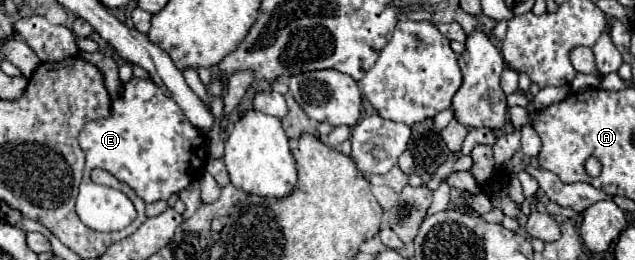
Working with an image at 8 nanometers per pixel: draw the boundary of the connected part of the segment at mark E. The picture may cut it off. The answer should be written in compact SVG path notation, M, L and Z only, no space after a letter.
M140 78L124 84L122 94L112 100L110 118L92 120L84 126L80 146L86 152L84 172L90 174L94 168L108 170L120 182L132 186L146 204L168 200L192 182L190 160L194 150L196 154L200 152L198 172L202 170L202 158L208 158L206 138L184 118L176 102L168 100L152 80Z

